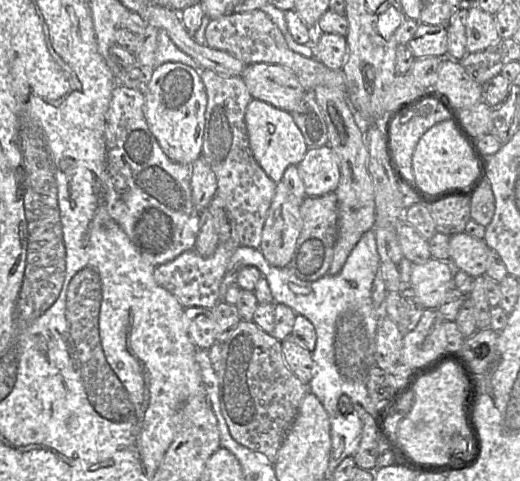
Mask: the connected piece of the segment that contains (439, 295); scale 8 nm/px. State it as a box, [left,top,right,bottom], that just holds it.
[409,258,455,309]

